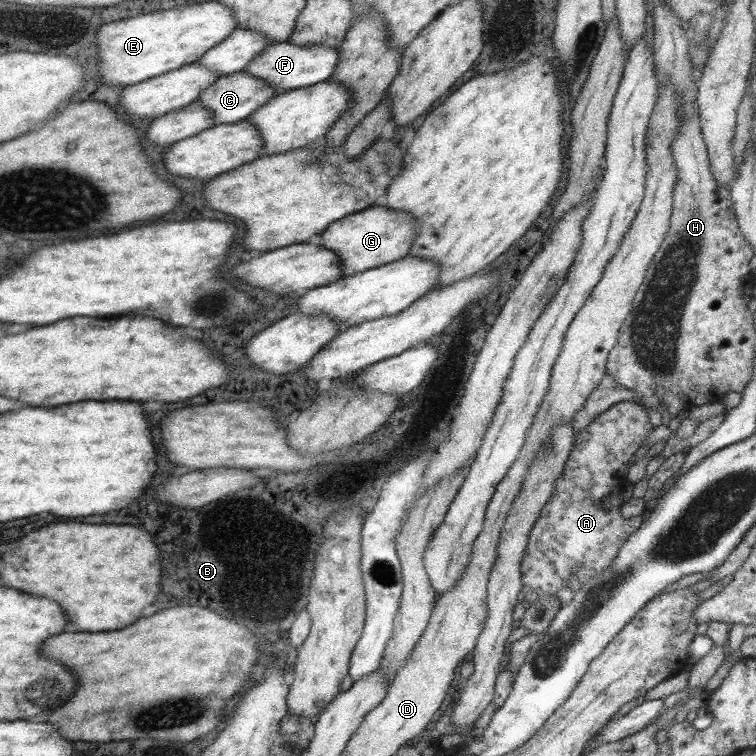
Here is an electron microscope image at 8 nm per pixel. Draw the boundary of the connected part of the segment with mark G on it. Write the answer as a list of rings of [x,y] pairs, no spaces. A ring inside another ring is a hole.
[[[375,205],[344,216],[320,233],[321,246],[336,253],[340,260],[343,277],[403,259],[412,247],[415,235],[415,221],[407,211],[395,211]]]

